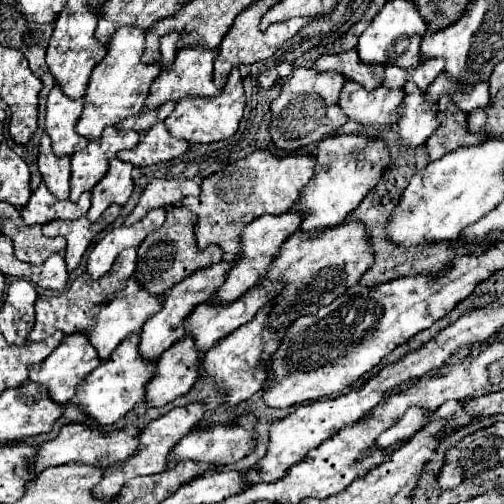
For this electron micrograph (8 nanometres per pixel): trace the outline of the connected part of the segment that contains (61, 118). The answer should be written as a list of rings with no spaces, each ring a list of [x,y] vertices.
[[[60,85],[48,95],[46,101],[46,133],[52,139],[52,149],[56,155],[72,155],[74,151],[82,151],[90,141],[76,133],[76,123],[84,109],[84,97],[72,99],[68,97]]]

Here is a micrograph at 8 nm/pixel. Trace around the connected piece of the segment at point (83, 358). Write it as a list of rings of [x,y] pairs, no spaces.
[[[72,333],[72,335],[66,335],[64,341],[58,345],[58,349],[54,349],[52,355],[48,355],[42,363],[30,367],[30,375],[28,379],[46,387],[48,389],[48,397],[54,401],[54,403],[68,403],[72,397],[74,397],[74,391],[76,391],[76,385],[92,371],[100,365],[102,361],[98,359],[94,347],[90,345],[90,341],[86,339],[86,335],[82,333]]]

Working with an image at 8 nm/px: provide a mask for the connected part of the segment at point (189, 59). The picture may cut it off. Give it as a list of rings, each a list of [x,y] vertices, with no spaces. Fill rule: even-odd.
[[[202,45],[180,49],[174,67],[170,67],[170,71],[164,71],[152,83],[144,111],[148,111],[150,107],[160,107],[166,101],[178,101],[178,99],[188,97],[188,95],[200,95],[200,97],[218,95],[222,89],[216,87],[216,83],[214,83],[214,61],[216,61],[216,57],[218,57],[218,49],[208,49]]]

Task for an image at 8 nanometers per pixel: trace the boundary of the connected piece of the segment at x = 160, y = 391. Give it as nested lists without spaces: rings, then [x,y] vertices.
[[[188,335],[162,353],[154,377],[146,383],[146,405],[164,407],[176,397],[186,395],[198,381],[198,359],[200,355],[194,351],[194,343],[190,343]]]

